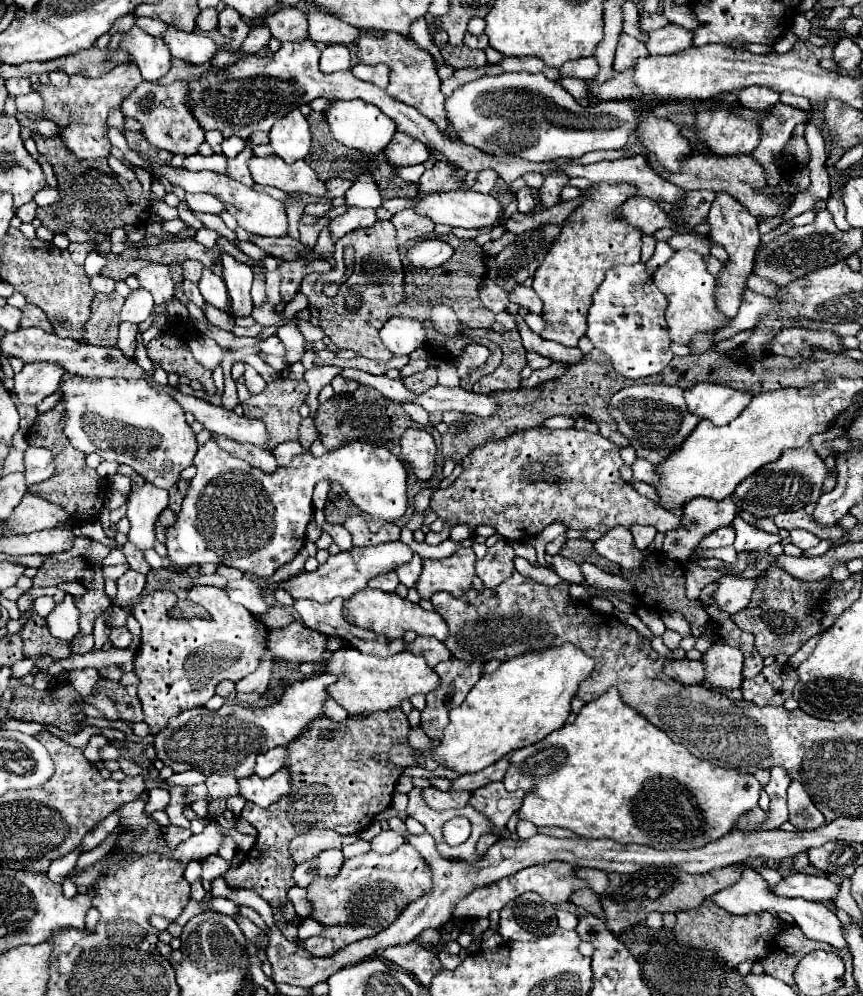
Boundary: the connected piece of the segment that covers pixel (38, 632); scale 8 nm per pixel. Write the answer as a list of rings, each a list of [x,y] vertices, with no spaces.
[[[33,615],[31,621],[23,625],[21,637],[23,637],[23,651],[27,659],[35,659],[39,655],[51,655],[53,659],[63,659],[71,655],[69,643],[55,639],[45,627],[45,621],[39,619],[37,615]]]

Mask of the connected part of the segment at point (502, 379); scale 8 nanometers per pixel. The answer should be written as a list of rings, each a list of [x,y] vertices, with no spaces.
[[[473,329],[471,337],[487,337],[495,341],[503,349],[503,361],[501,365],[493,371],[493,379],[479,379],[473,385],[475,393],[491,393],[491,391],[507,391],[507,389],[517,389],[521,381],[521,371],[527,365],[525,359],[525,347],[521,343],[519,331],[507,331],[507,333],[493,333],[485,329]]]

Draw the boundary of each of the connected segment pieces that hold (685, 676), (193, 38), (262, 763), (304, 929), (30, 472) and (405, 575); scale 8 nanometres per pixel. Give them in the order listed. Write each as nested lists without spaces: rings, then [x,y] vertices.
[[[689,659],[665,661],[663,673],[667,677],[675,677],[675,681],[683,681],[685,685],[703,685],[701,661],[689,661]]]
[[[169,27],[163,39],[173,57],[191,61],[195,65],[209,61],[217,51],[217,45],[211,37],[203,37],[201,33],[185,33],[175,27]]]
[[[275,747],[275,749],[269,749],[267,753],[261,753],[255,761],[255,775],[271,777],[271,773],[283,769],[285,759],[287,759],[287,753],[283,747]]]
[[[303,919],[303,923],[299,925],[299,939],[303,941],[303,939],[309,939],[309,937],[313,937],[317,933],[321,933],[321,925],[317,921],[313,921],[313,919]]]
[[[29,447],[25,451],[25,479],[27,479],[27,485],[41,483],[41,481],[49,479],[53,473],[55,473],[55,463],[53,463],[53,455],[51,455],[49,449]]]
[[[415,553],[415,557],[407,565],[399,565],[395,571],[397,571],[397,575],[399,575],[403,585],[413,587],[417,577],[419,577],[419,573],[421,573],[421,557]]]

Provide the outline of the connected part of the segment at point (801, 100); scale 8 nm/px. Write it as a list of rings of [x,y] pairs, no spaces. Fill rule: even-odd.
[[[783,93],[779,101],[785,103],[785,105],[791,105],[791,107],[795,107],[795,109],[807,111],[807,113],[811,111],[811,103],[807,101],[807,97],[799,97],[799,95],[793,95],[793,93]]]

